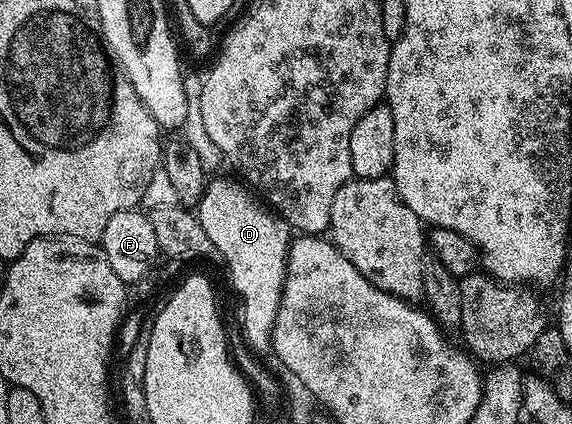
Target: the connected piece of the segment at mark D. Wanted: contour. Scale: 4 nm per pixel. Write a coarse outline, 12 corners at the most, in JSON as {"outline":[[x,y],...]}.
{"outline":[[236,177],[195,206],[241,301],[268,355],[291,227]]}

